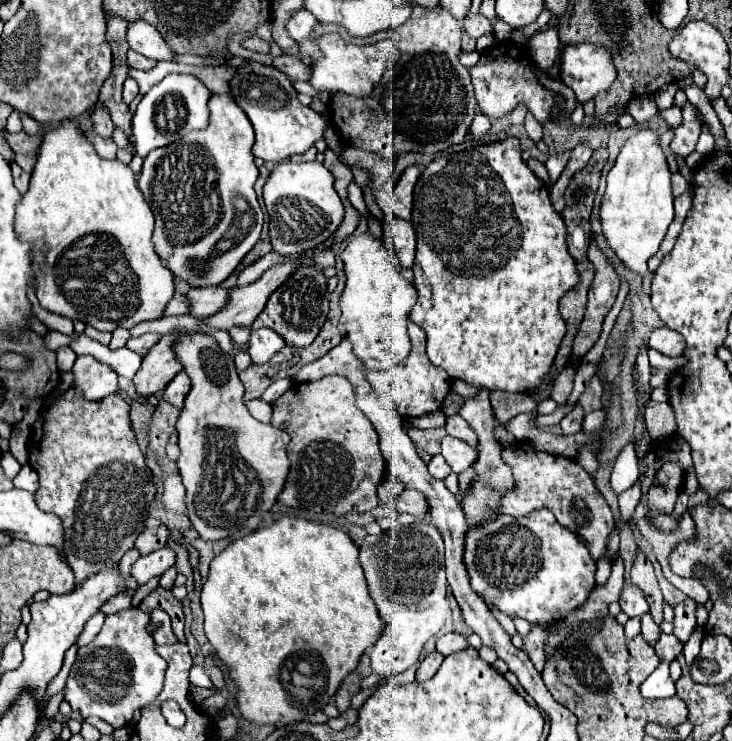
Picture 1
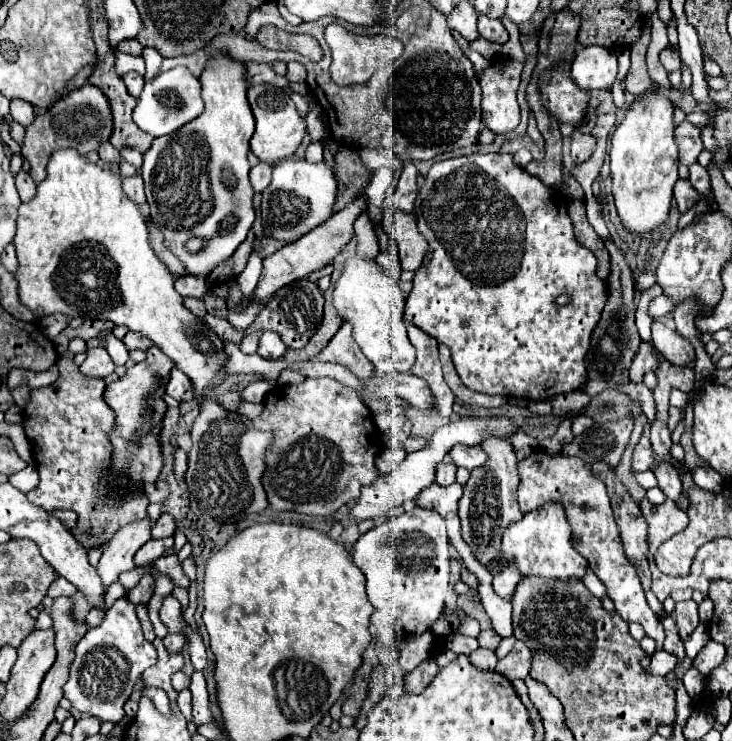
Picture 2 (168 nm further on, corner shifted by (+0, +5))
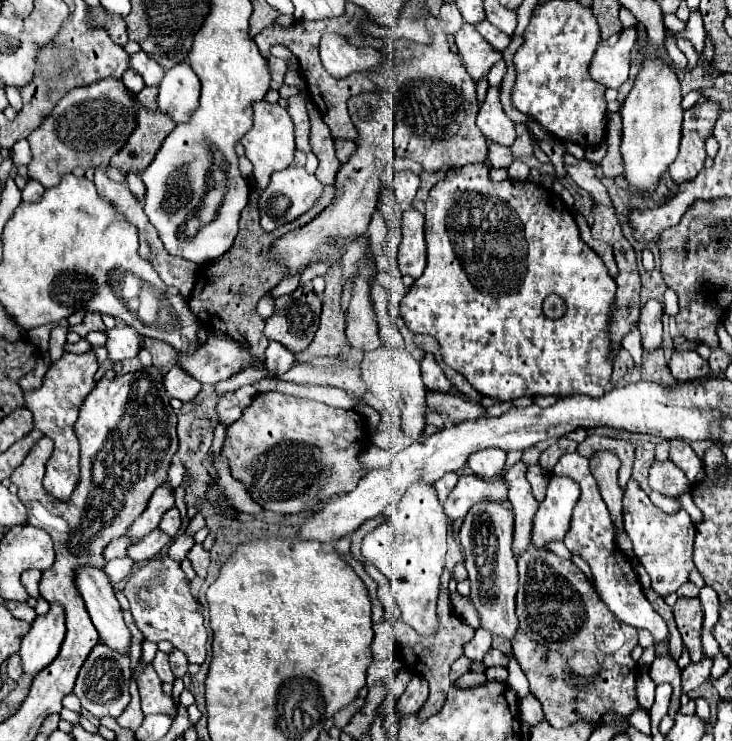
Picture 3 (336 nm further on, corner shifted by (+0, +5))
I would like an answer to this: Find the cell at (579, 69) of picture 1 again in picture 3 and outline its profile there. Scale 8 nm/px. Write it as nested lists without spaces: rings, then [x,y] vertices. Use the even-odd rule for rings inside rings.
[[[625,29],[619,37],[619,43],[615,43],[613,47],[603,43],[599,45],[593,63],[591,63],[591,79],[595,79],[597,83],[611,87],[611,89],[619,89],[627,77],[629,77],[629,53],[631,47],[635,45],[635,29]]]

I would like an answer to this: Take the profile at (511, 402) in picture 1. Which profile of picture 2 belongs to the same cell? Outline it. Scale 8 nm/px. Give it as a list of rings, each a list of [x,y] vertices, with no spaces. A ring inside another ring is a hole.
[[[517,431],[515,435],[509,437],[509,441],[513,443],[515,455],[519,459],[525,459],[525,455],[529,455],[529,451],[535,451],[539,447],[539,443],[533,437],[529,437],[525,431]]]

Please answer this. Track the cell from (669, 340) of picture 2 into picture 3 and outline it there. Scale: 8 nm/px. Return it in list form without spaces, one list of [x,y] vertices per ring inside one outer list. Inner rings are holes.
[[[675,351],[669,361],[669,371],[677,381],[695,381],[709,375],[709,363],[695,351]]]

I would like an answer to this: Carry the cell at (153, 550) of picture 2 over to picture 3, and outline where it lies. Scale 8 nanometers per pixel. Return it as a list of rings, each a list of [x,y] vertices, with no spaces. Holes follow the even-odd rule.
[[[153,529],[139,543],[135,543],[135,545],[129,547],[129,557],[133,561],[149,561],[149,559],[153,559],[169,543],[171,543],[169,535],[165,535],[161,529]]]

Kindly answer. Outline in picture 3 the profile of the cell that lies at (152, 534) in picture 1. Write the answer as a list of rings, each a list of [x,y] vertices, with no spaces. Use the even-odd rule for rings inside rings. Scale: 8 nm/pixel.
[[[173,507],[173,509],[169,509],[169,511],[163,515],[163,519],[161,519],[161,523],[159,523],[159,529],[165,531],[167,535],[175,537],[175,535],[179,533],[179,527],[181,527],[179,511],[177,511],[177,507]]]

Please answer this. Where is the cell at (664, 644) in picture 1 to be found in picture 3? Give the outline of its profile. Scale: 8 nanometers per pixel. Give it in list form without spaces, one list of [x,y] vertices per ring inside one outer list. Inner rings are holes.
[[[641,671],[637,679],[637,701],[641,707],[649,709],[653,705],[653,699],[655,699],[655,683],[647,671]]]

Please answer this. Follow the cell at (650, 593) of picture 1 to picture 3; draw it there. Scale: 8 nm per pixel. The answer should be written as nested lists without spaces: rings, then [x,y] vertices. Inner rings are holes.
[[[597,451],[589,459],[589,469],[591,475],[595,477],[601,497],[607,503],[613,521],[615,521],[615,531],[621,531],[621,499],[623,499],[623,489],[617,483],[617,471],[619,471],[619,457],[613,451]]]

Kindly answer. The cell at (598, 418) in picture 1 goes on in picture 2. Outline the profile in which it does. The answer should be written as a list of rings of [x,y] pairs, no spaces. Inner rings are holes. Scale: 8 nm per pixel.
[[[579,413],[579,415],[573,419],[573,435],[581,435],[581,433],[587,431],[591,425],[593,425],[593,419],[591,419],[589,415]]]

